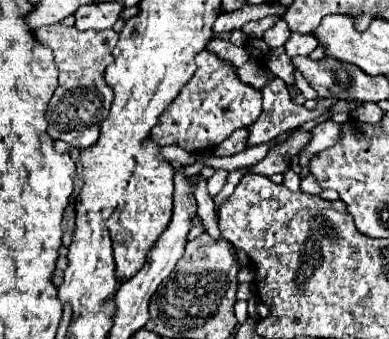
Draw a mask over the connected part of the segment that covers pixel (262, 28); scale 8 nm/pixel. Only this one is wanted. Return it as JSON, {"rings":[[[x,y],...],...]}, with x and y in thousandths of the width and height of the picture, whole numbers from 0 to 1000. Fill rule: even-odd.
{"rings":[[[671,56],[671,62],[645,62],[645,68],[635,68],[635,74],[625,74],[620,80],[620,91],[640,109],[640,103],[656,103],[656,109],[671,109],[692,80],[702,80],[702,68],[707,68],[712,56]]]}

